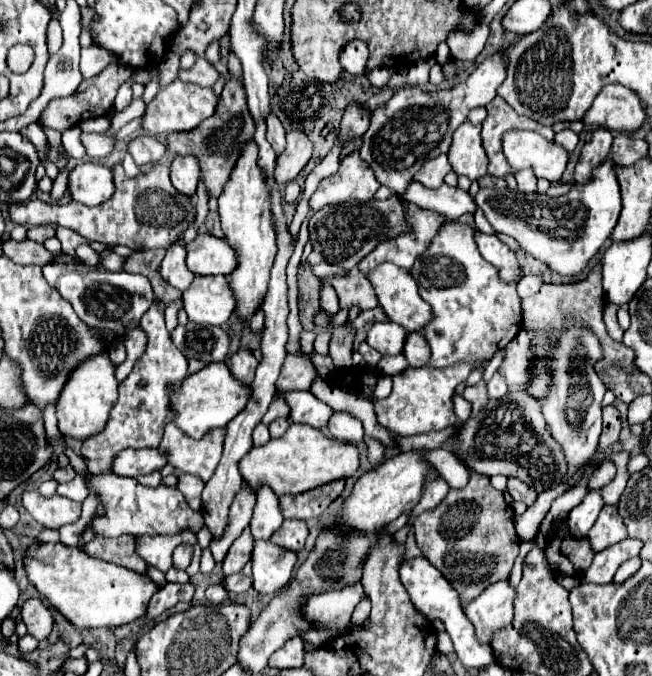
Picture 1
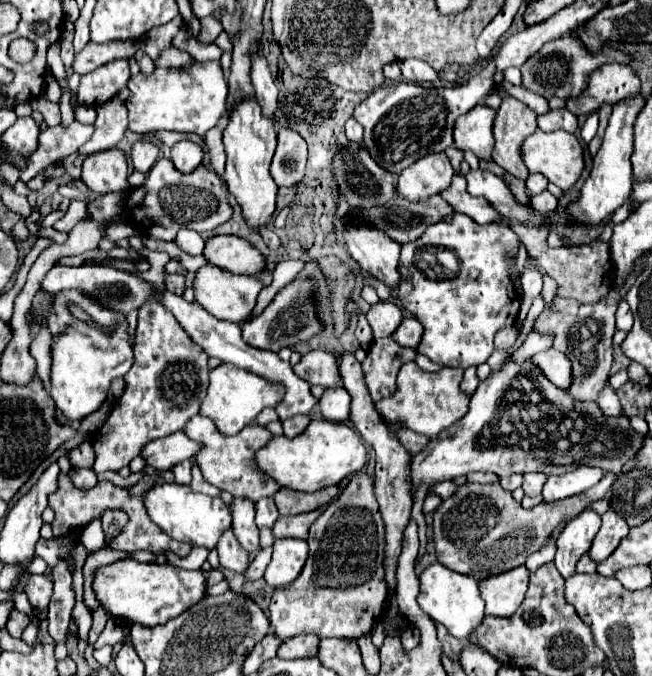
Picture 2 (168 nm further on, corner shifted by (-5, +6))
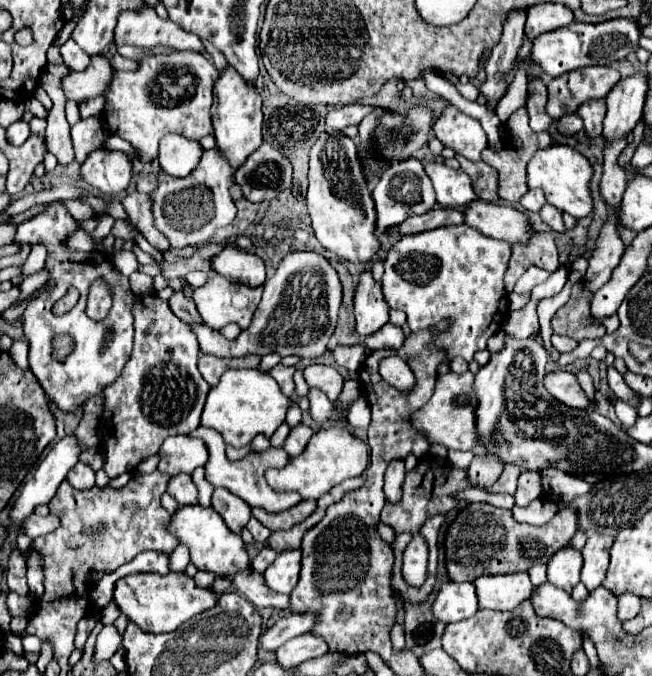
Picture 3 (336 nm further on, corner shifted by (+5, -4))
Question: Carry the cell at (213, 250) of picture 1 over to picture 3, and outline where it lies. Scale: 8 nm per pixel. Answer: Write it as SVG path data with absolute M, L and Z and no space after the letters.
M223 248L223 252L209 258L211 268L229 278L231 282L241 282L245 286L261 286L265 282L265 264L259 256L249 254L239 248Z

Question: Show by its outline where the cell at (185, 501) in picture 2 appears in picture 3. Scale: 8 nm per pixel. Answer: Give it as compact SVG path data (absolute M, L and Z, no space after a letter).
M199 504L197 506L181 506L171 514L167 530L169 530L169 534L175 534L179 544L189 548L191 562L199 570L233 576L235 572L249 566L249 556L245 552L243 540L225 526L223 518L213 508L203 508Z

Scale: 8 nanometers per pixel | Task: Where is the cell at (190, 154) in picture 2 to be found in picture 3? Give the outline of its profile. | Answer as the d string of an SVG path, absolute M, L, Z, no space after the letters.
M177 134L165 136L159 144L161 170L173 178L183 178L191 174L197 168L201 154L203 154L203 148L199 146L199 142Z

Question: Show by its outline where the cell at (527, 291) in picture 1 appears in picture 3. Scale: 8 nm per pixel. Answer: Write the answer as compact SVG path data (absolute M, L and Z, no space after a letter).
M531 266L531 268L517 280L517 284L515 284L515 292L517 292L517 294L527 294L527 292L531 292L537 284L545 282L547 278L549 278L549 272L545 272L543 268L535 268L535 266Z

